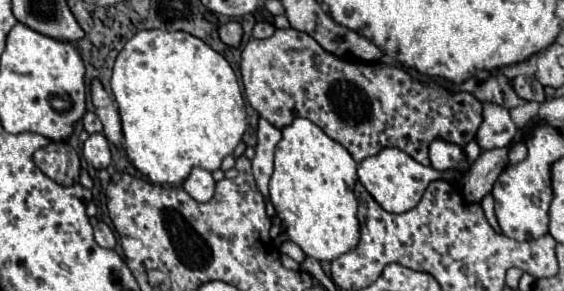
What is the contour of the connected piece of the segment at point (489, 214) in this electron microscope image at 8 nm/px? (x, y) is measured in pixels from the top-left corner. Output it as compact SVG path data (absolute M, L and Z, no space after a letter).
M487 195L483 201L481 201L481 207L483 207L483 213L485 213L485 217L487 217L487 221L489 221L489 225L497 231L497 233L501 233L501 229L499 229L499 223L497 223L497 219L495 219L495 213L493 213L493 197L491 195Z

